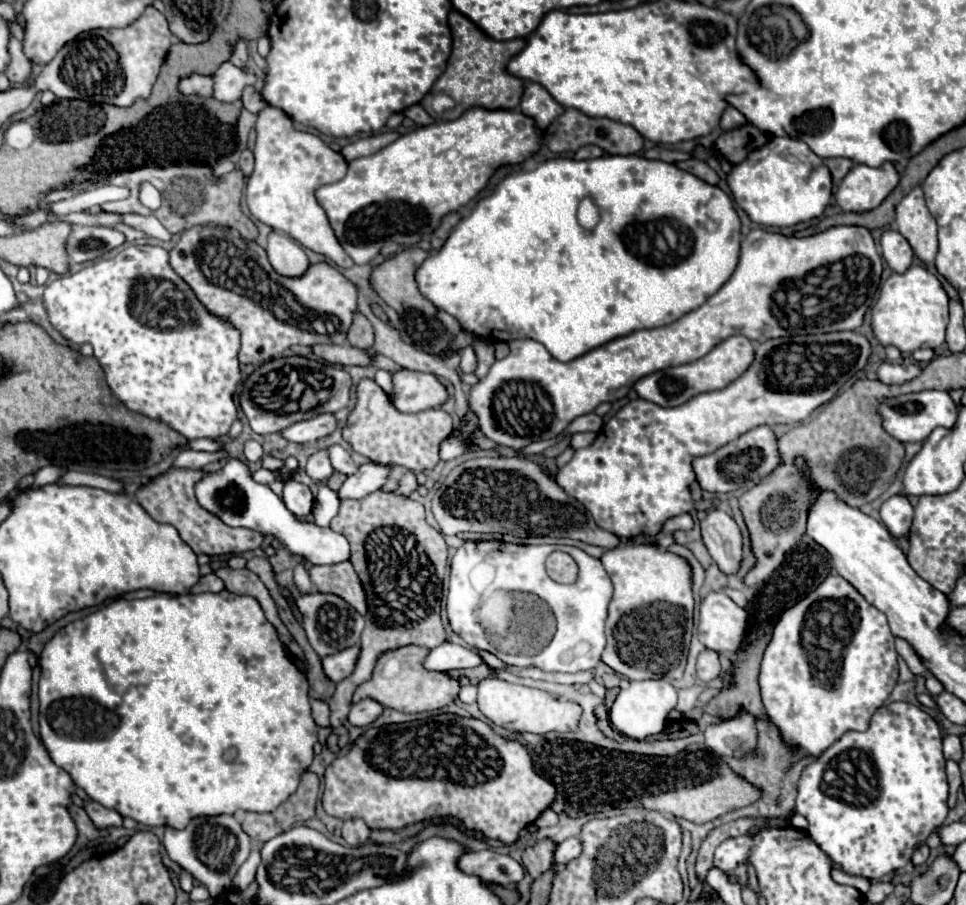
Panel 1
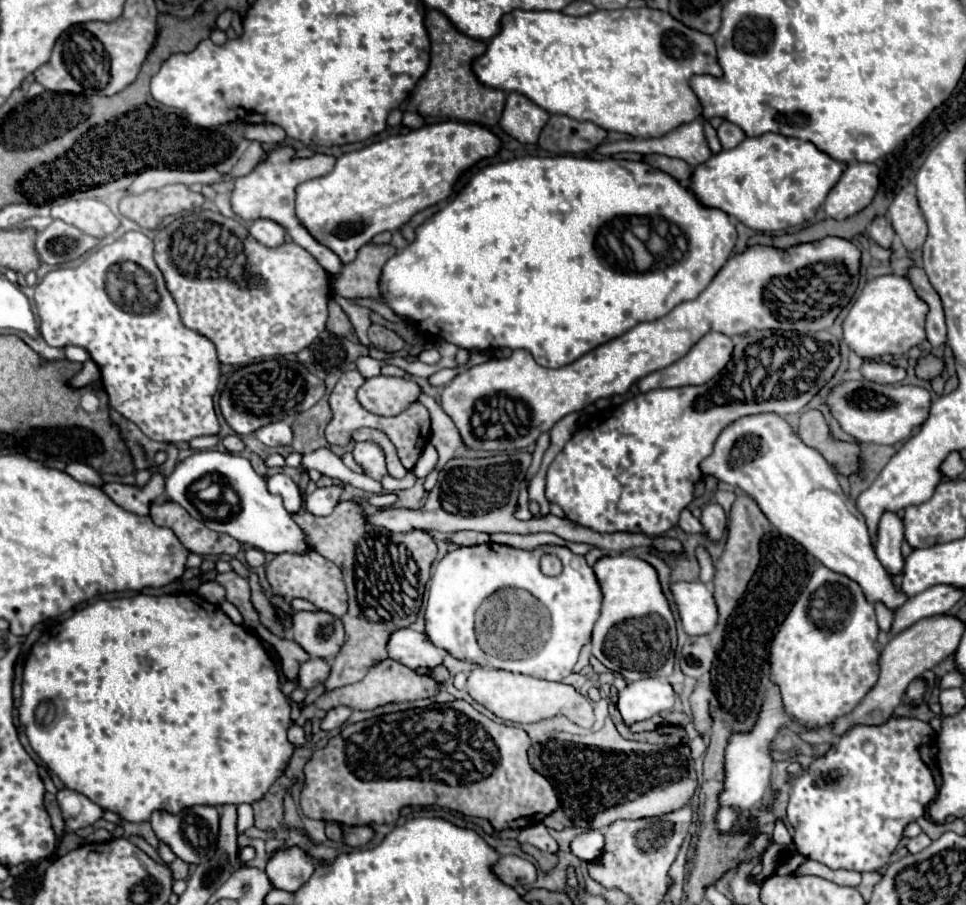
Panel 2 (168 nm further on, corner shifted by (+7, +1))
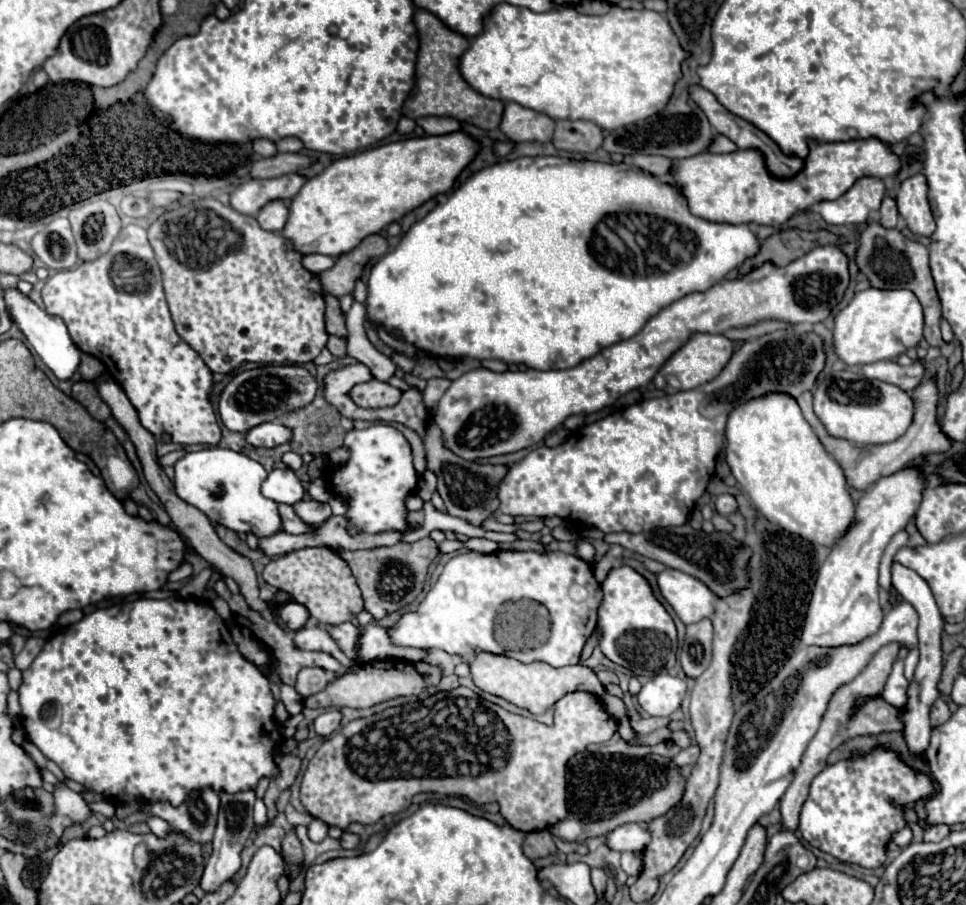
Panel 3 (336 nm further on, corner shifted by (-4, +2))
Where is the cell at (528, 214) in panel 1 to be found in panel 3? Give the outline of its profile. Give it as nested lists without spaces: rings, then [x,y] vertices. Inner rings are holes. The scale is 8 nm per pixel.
[[[524,156],[508,162],[498,162],[476,172],[462,186],[458,186],[444,204],[438,204],[428,216],[418,220],[404,234],[398,248],[382,256],[372,266],[368,278],[366,312],[370,322],[398,330],[410,344],[428,354],[434,354],[434,358],[498,358],[506,364],[522,362],[536,370],[564,370],[598,354],[606,346],[636,336],[648,318],[656,316],[662,308],[692,292],[704,292],[712,284],[722,282],[730,270],[738,268],[748,256],[754,256],[756,252],[758,240],[748,224],[718,224],[694,216],[684,194],[680,194],[672,184],[660,182],[636,166],[628,166],[624,162],[606,164],[592,160],[572,160],[560,156]]]

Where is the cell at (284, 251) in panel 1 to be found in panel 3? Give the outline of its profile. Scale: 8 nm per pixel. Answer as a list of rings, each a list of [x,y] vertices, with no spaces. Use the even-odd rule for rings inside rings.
[[[272,200],[258,212],[256,220],[268,232],[282,232],[288,222],[288,208],[280,200]]]

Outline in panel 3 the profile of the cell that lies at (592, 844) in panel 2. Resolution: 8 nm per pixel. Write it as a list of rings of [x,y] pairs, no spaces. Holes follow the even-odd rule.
[[[624,824],[612,830],[606,836],[606,846],[616,852],[628,852],[628,850],[644,850],[644,846],[650,842],[650,834],[638,826],[638,824]]]

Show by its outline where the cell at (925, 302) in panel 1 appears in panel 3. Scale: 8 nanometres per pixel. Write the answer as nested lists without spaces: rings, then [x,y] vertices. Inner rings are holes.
[[[868,288],[858,292],[854,300],[840,310],[834,326],[836,352],[850,366],[892,360],[908,348],[918,346],[924,338],[924,310],[912,290],[878,290]]]

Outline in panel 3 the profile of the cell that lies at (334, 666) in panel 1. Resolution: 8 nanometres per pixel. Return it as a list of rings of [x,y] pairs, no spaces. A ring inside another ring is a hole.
[[[312,666],[312,668],[300,670],[298,682],[296,682],[296,690],[298,690],[304,698],[308,698],[308,696],[324,690],[326,684],[328,684],[328,672],[326,672],[326,670],[320,670],[318,666]]]

